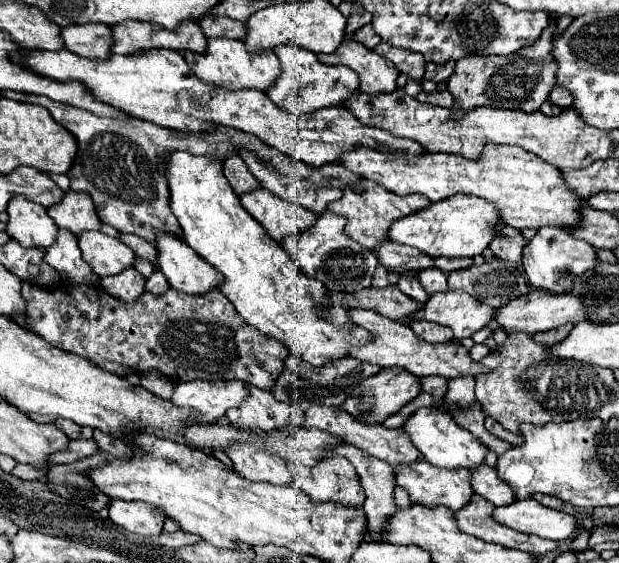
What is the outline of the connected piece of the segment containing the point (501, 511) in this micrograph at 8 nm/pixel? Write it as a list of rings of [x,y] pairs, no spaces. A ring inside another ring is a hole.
[[[523,499],[495,507],[493,519],[519,533],[537,535],[553,541],[569,539],[577,527],[577,519],[573,519],[573,515],[543,507],[535,499]]]

